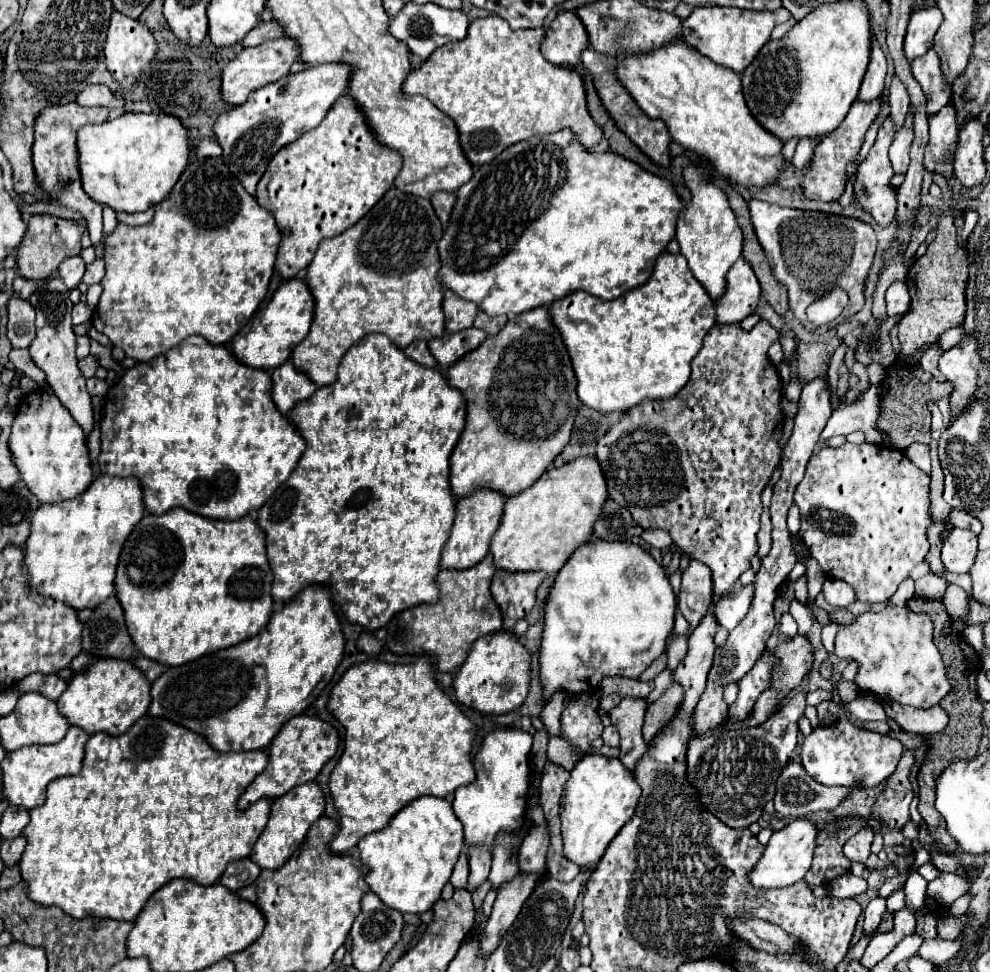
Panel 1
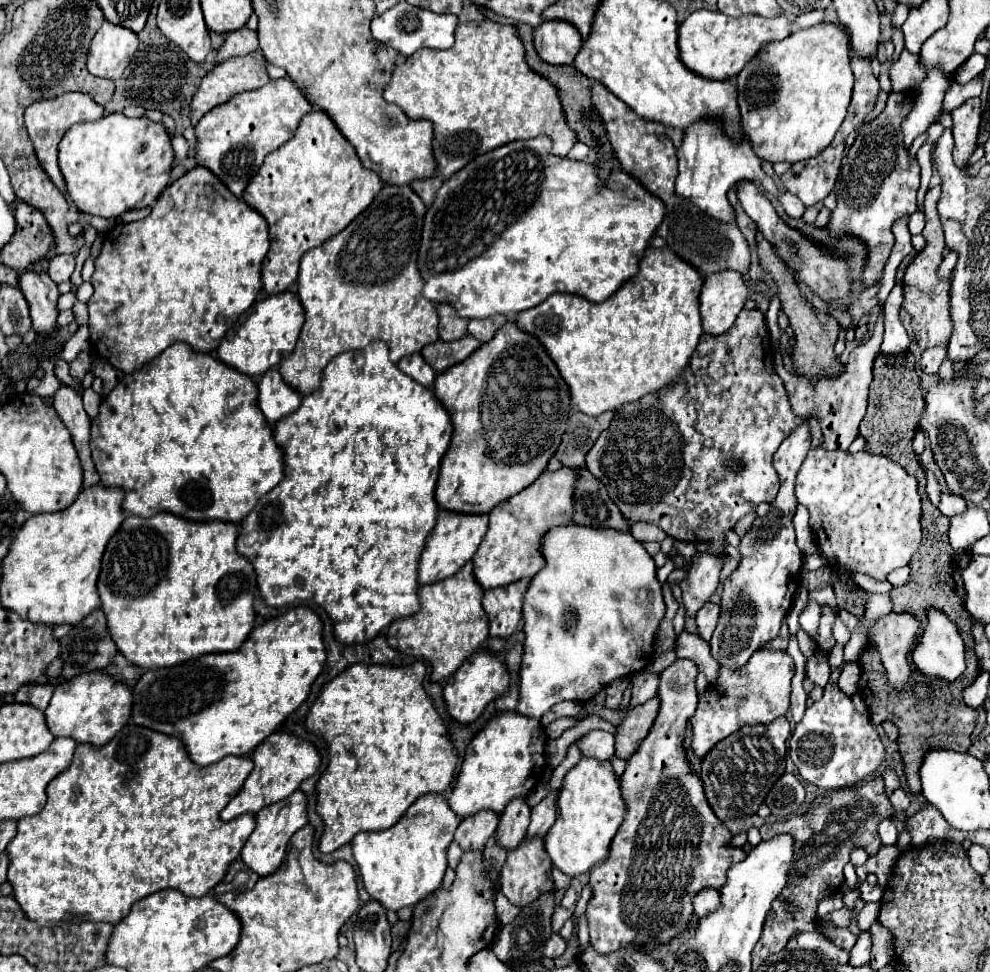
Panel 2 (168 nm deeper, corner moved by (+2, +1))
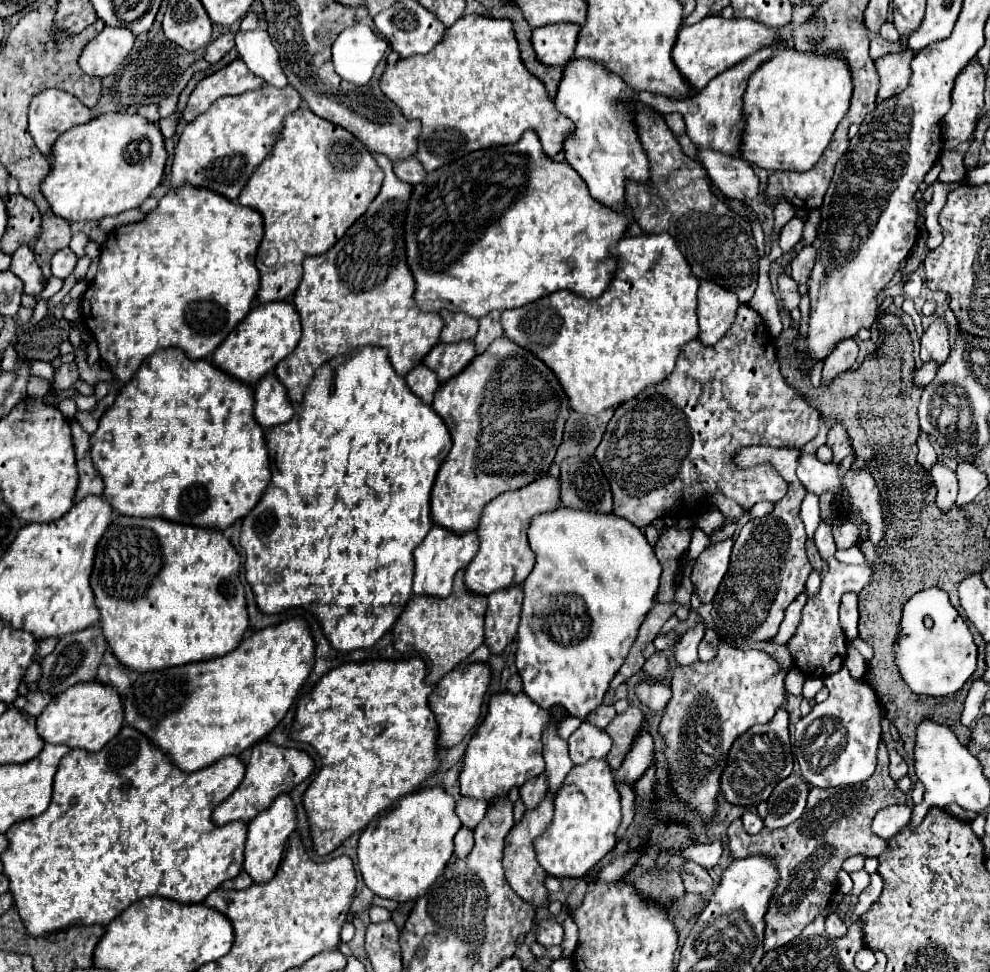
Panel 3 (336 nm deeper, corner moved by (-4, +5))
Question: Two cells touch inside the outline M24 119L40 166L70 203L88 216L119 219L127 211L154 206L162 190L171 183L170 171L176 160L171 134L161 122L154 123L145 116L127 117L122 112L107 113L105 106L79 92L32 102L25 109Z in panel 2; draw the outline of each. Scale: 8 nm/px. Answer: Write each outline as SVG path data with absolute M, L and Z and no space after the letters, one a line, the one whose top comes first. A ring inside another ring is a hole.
M79 92L64 93L64 95L53 99L32 102L32 105L25 109L25 128L33 143L36 157L46 175L52 180L53 185L62 194L67 194L65 179L58 164L58 146L62 137L73 125L81 122L97 121L97 119L102 119L106 114L105 106L93 101L90 95Z
M109 112L97 121L73 125L58 146L58 164L70 203L88 216L105 219L119 219L127 211L154 206L162 190L171 183L170 171L176 163L170 137L161 122L154 123L145 116L127 117L122 112Z

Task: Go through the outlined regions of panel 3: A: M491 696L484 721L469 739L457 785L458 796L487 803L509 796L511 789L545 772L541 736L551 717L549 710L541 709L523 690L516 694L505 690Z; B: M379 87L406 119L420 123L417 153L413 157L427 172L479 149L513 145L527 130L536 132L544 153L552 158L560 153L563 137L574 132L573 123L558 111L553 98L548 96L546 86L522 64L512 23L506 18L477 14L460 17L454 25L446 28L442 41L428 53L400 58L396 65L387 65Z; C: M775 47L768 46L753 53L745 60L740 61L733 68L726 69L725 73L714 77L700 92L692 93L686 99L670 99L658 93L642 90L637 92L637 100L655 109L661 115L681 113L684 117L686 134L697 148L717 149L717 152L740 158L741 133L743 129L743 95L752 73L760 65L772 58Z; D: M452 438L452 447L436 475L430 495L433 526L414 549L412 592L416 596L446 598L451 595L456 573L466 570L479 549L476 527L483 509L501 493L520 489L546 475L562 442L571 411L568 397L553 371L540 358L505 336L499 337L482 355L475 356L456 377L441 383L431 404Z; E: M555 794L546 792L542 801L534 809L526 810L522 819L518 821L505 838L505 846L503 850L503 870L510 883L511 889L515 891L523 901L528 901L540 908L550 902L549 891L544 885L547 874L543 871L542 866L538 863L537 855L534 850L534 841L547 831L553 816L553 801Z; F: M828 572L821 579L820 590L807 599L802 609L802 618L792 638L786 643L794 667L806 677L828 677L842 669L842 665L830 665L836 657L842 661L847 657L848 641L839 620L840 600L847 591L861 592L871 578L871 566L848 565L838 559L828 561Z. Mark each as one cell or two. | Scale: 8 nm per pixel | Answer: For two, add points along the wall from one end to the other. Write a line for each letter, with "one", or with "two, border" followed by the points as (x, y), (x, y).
A: one
B: one
C: one
D: two, border (433, 525), (437, 524), (458, 534), (469, 530), (474, 531)
E: one
F: one

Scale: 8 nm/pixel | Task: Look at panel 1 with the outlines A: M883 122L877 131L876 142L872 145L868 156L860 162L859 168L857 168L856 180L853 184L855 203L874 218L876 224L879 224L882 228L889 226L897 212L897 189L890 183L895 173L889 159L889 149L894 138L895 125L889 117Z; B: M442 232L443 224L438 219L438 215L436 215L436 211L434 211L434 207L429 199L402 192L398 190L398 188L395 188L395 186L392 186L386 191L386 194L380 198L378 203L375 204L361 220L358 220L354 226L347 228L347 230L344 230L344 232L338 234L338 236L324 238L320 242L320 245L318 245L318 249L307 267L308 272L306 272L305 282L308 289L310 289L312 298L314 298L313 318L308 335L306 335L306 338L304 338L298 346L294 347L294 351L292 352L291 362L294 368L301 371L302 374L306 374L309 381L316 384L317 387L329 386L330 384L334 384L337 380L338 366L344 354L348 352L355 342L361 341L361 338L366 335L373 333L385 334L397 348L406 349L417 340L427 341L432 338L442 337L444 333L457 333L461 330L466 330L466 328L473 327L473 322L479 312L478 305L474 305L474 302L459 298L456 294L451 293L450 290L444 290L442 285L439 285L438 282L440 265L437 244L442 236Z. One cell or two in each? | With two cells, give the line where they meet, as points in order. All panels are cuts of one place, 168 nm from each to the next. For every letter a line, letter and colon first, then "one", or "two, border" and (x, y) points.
A: one
B: two, border (444, 290), (442, 292), (441, 307), (445, 332)

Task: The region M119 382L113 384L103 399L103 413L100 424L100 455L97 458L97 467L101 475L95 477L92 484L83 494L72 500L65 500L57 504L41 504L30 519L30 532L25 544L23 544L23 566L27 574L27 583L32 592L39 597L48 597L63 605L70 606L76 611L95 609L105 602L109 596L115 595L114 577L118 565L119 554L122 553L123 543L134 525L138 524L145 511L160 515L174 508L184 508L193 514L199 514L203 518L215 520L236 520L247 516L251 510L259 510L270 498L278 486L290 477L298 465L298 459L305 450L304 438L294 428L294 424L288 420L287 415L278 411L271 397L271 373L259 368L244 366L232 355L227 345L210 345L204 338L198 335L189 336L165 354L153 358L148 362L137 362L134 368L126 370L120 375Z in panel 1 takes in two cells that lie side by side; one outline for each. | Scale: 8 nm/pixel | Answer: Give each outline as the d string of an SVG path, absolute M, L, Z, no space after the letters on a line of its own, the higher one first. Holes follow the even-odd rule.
M198 335L189 336L171 350L167 350L165 354L148 362L137 362L134 368L126 370L120 378L119 382L113 384L106 396L102 398L103 413L99 420L100 455L97 458L97 467L101 474L137 478L142 487L143 509L148 513L160 515L174 508L184 508L203 518L215 520L236 520L247 516L251 510L259 510L278 486L286 482L305 450L304 438L288 420L287 415L280 413L272 401L270 371L244 366L234 358L227 345L214 346Z
M101 474L83 494L57 504L41 504L30 519L30 532L23 544L23 566L27 583L39 597L48 597L76 611L95 609L109 596L115 595L114 577L123 543L134 525L145 514L142 487L134 477L114 477Z

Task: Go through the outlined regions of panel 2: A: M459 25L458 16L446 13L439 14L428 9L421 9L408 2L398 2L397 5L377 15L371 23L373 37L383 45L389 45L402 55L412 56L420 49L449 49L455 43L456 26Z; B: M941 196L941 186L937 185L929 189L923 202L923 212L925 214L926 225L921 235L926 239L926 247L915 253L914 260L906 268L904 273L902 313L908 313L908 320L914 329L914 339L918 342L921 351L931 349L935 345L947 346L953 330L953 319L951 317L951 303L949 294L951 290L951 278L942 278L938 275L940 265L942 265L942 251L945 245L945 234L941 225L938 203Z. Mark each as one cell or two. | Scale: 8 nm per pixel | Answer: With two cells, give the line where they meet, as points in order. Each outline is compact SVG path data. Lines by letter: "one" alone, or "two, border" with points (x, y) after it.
A: one
B: one

